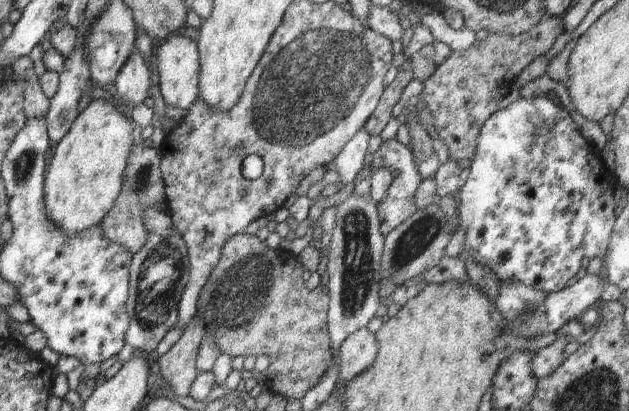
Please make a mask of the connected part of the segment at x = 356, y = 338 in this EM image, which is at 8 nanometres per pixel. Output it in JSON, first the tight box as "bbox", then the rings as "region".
{"bbox":[339,327,378,384],"region":[[[366,327],[351,334],[341,344],[339,362],[339,384],[347,384],[354,377],[365,372],[373,365],[378,352],[376,337]]]}

